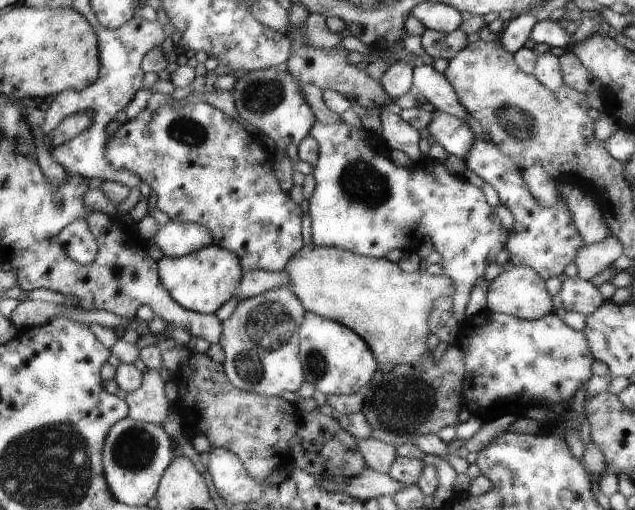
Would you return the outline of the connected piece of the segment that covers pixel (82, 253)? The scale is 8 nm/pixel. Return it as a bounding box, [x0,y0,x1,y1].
[60,220,99,266]

